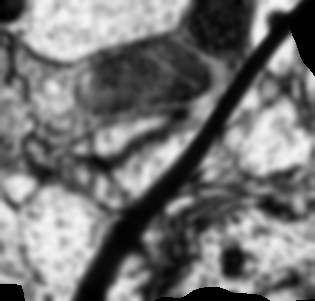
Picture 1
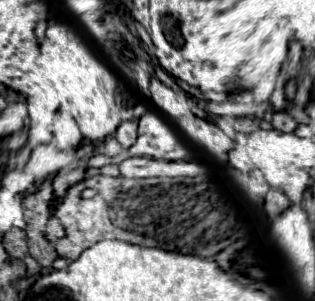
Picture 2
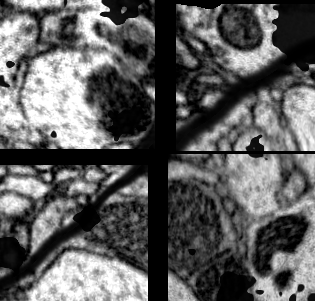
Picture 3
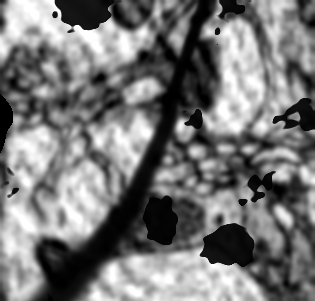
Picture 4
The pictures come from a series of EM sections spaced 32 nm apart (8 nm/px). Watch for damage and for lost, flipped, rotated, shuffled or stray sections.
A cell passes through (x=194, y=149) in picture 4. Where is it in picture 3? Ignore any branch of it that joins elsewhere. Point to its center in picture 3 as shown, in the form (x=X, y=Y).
(x=93, y=174)

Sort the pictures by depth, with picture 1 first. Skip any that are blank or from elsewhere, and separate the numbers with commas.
1, 2, 3, 4

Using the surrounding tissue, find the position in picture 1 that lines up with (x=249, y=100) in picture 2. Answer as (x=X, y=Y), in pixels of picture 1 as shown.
(x=285, y=197)

